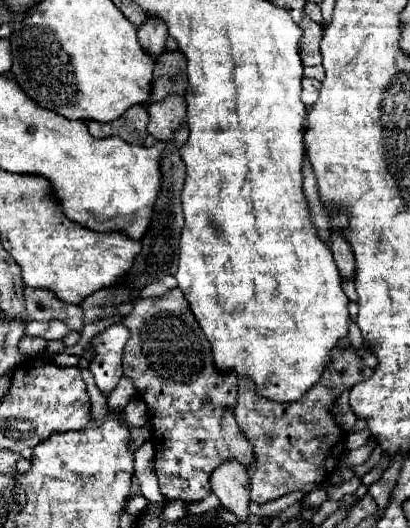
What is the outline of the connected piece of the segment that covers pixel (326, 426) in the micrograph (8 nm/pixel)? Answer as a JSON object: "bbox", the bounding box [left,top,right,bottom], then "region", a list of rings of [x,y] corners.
{"bbox":[235,346,373,504],"region":[[[337,346],[331,354],[331,364],[327,364],[321,374],[321,380],[297,402],[271,402],[257,394],[253,380],[239,378],[235,418],[253,446],[255,456],[253,464],[247,466],[251,502],[265,504],[293,490],[305,490],[307,494],[321,488],[321,482],[337,468],[337,462],[345,452],[345,432],[335,420],[333,404],[345,390],[367,380],[371,374],[373,370],[363,364],[355,348],[347,346],[343,350]]]}

